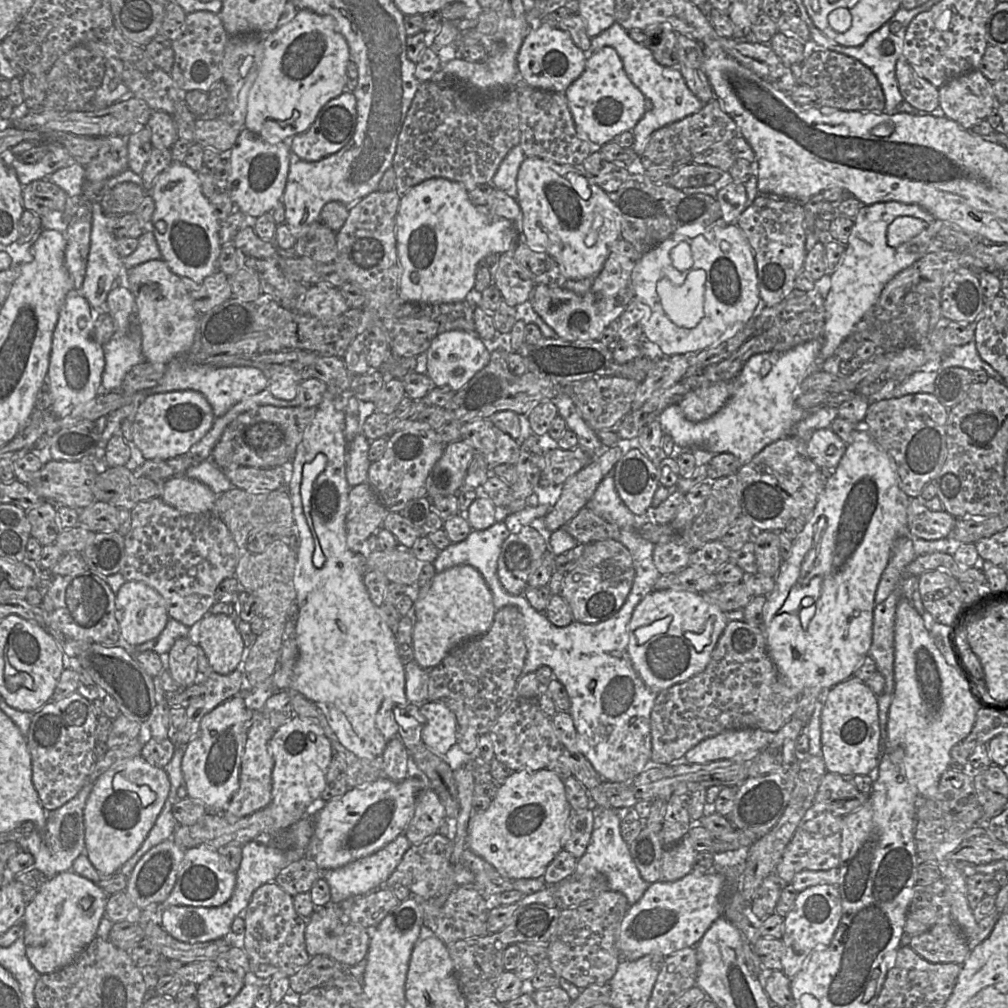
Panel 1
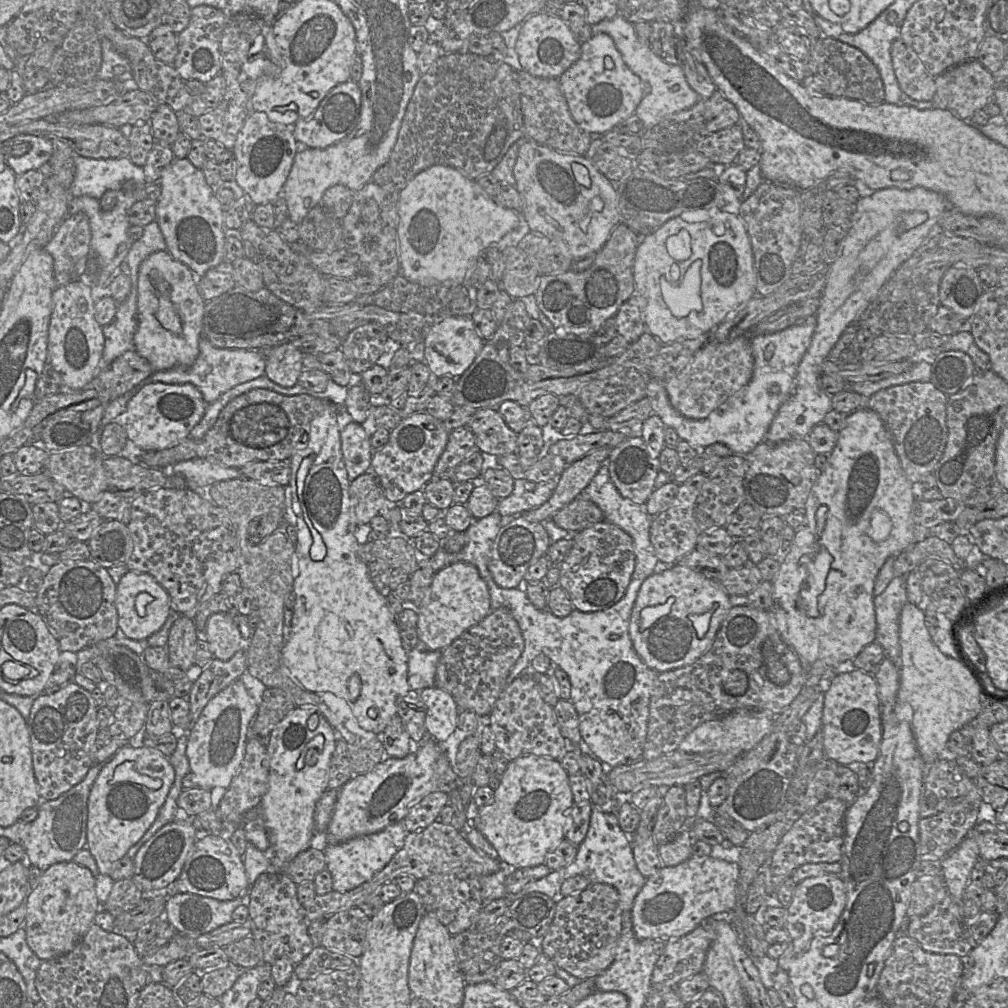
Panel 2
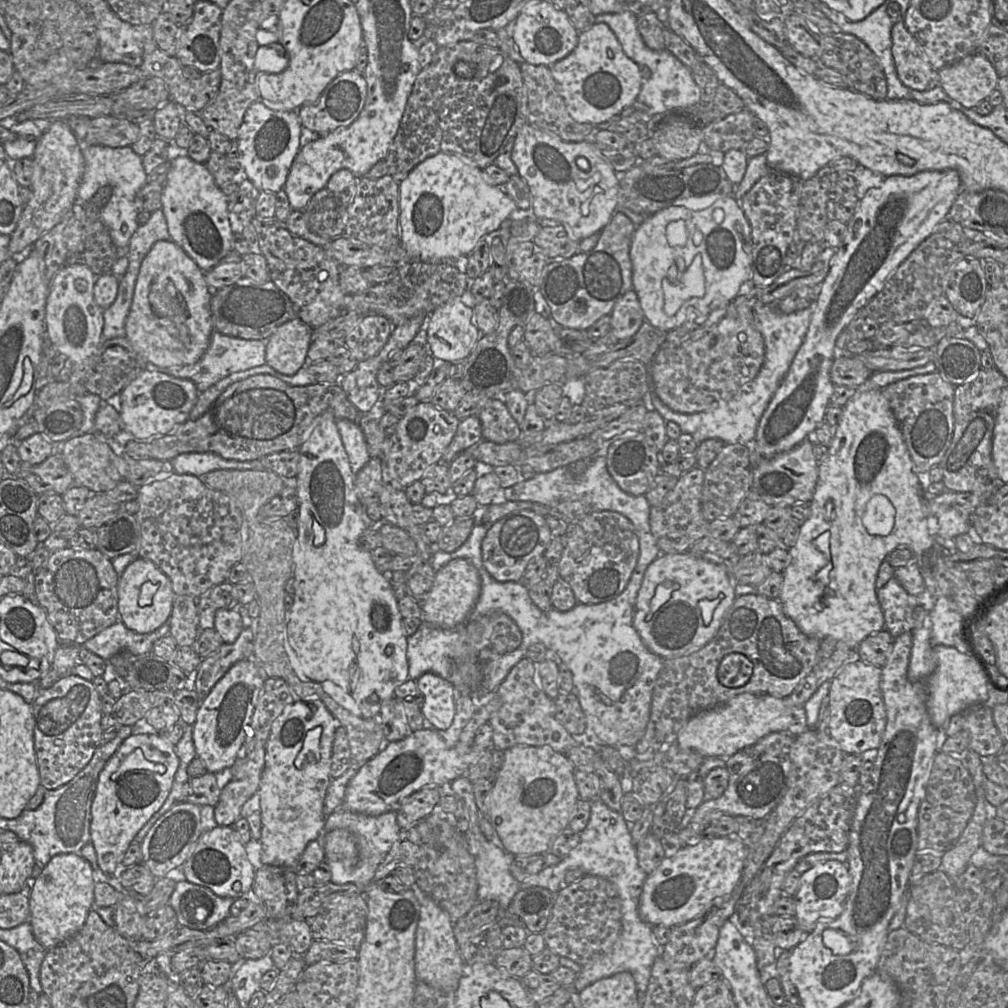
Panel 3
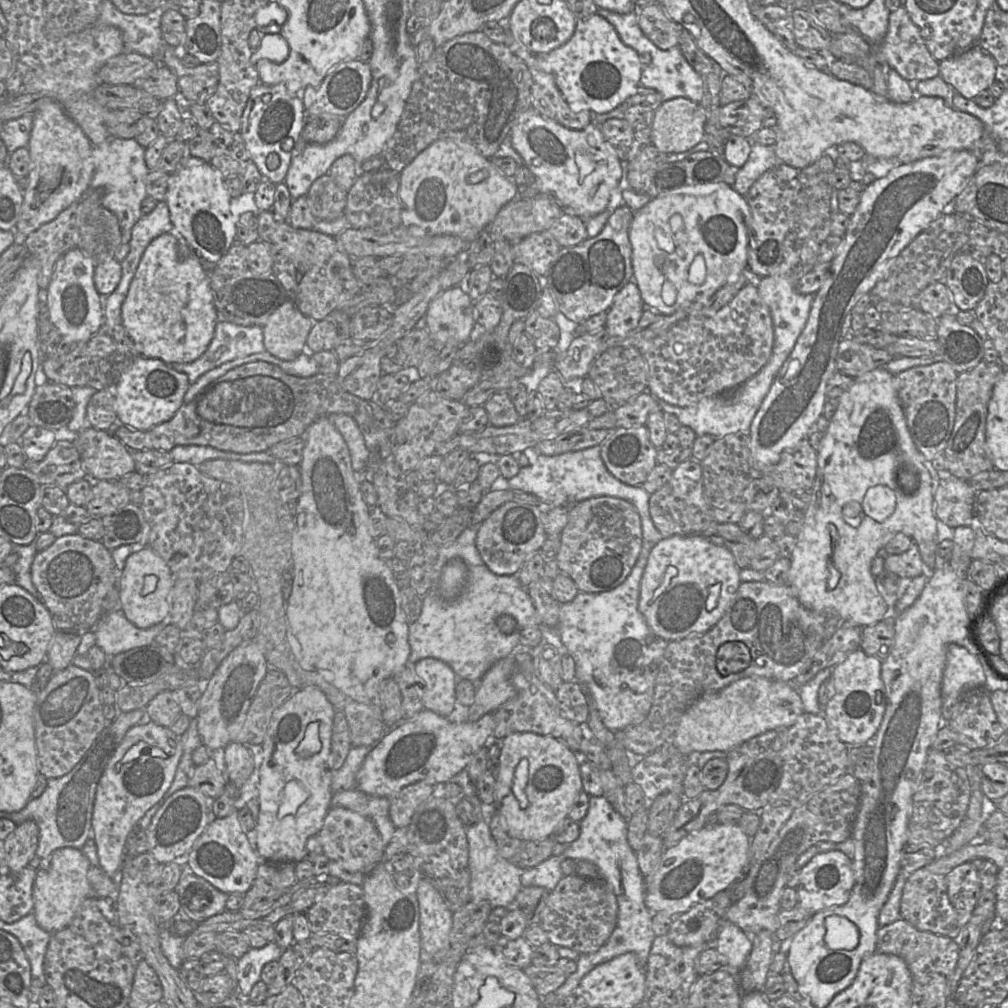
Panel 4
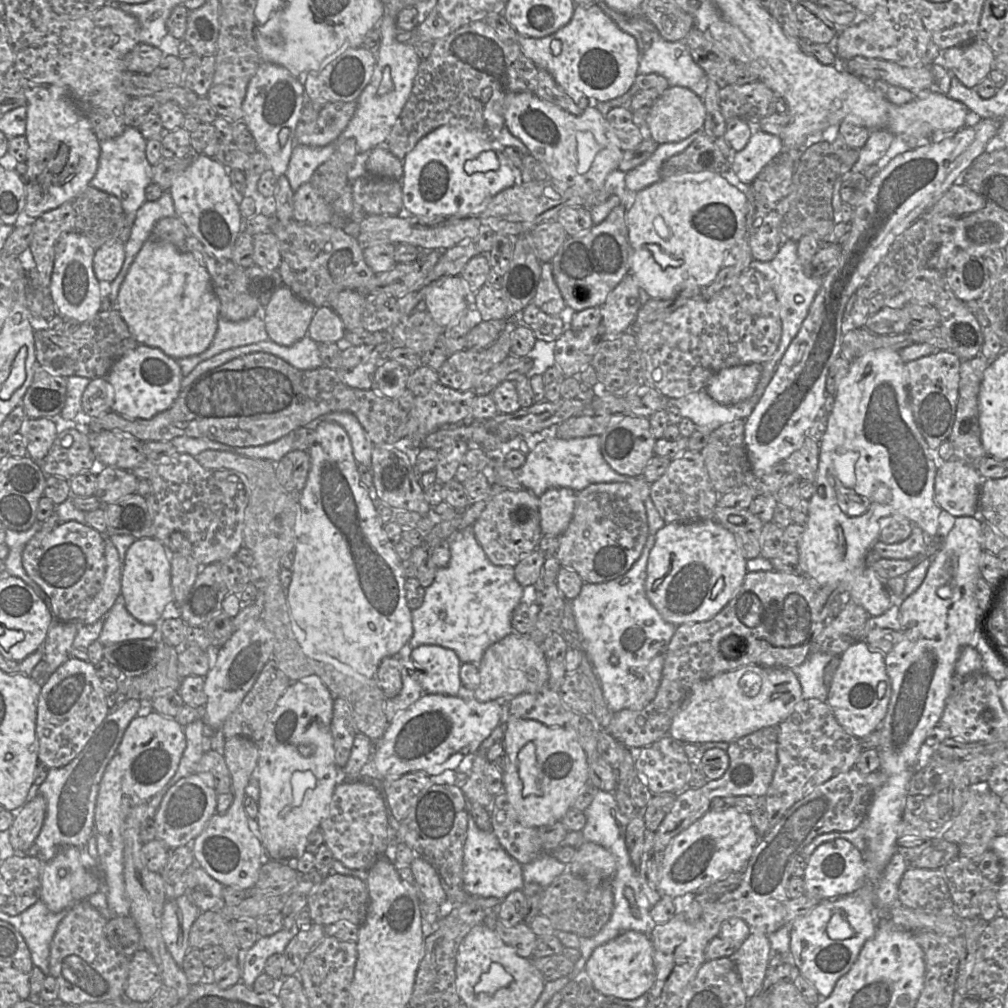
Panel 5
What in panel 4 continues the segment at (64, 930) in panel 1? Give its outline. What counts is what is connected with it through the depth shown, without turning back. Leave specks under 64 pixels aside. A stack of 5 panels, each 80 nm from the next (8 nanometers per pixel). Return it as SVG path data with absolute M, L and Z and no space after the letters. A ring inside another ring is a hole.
M66 847L55 850L46 869L38 869L33 886L33 913L38 925L52 935L67 927L82 902L89 898L90 883L87 874L90 861L82 850Z

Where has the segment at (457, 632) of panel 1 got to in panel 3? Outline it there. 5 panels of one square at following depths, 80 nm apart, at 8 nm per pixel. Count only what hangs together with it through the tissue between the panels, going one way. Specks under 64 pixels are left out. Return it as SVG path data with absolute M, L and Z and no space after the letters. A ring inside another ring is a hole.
M454 559L435 573L433 584L422 604L422 622L442 629L454 629L467 621L480 595L480 577L465 559Z

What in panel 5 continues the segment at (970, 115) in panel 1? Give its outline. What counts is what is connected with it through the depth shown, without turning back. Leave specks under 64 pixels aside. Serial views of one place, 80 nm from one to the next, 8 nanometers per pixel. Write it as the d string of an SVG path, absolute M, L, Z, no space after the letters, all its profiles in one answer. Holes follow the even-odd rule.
M980 38L942 52L940 63L964 86L974 89L994 68L995 54Z

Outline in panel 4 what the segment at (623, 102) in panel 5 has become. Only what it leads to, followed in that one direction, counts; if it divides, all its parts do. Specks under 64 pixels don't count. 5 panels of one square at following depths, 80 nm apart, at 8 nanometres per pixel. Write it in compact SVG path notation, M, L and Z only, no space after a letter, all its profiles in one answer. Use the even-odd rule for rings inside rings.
M638 86L634 95L609 113L591 113L591 123L601 125L610 118L624 118L633 128L641 149L651 144L654 113L662 103L661 95L652 88Z

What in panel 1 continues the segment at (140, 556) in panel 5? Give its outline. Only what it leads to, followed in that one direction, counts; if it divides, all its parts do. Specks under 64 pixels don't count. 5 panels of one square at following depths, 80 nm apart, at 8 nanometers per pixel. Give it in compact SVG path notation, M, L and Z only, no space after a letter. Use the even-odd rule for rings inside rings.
M125 581L115 596L115 607L121 639L132 646L157 638L169 619L163 597L150 586L138 581Z

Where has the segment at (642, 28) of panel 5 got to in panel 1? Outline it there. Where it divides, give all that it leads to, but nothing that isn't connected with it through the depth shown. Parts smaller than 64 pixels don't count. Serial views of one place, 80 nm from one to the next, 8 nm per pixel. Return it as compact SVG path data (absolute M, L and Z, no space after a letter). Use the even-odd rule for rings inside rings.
M615 22L601 34L592 38L591 47L585 53L586 58L603 47L612 47L622 60L625 72L631 82L641 91L647 100L647 111L635 126L633 150L640 158L647 146L650 136L659 128L697 113L705 103L690 90L680 70L659 64L650 49L633 41L628 31Z

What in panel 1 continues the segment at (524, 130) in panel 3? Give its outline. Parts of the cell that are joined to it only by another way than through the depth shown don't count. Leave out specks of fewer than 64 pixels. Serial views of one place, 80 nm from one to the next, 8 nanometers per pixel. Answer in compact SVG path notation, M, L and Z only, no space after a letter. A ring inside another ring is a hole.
M526 157L518 171L517 201L522 215L521 239L533 250L545 252L559 265L566 280L592 280L602 270L614 243L620 238L618 210L609 194L587 178L582 166L557 164Z

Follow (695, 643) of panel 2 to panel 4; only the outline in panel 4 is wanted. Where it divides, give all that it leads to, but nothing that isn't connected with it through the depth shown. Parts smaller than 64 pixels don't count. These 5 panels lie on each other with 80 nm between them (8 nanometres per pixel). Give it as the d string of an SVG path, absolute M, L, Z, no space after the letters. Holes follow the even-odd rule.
M703 534L662 538L652 549L641 580L638 608L658 637L673 642L703 634L724 615L741 584L741 569L732 553Z

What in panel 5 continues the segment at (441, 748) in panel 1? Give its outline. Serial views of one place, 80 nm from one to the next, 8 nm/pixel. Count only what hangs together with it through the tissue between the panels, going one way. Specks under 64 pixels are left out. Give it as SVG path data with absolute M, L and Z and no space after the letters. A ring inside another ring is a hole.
M420 645L411 650L410 657L418 671L419 682L424 693L444 694L462 698L464 696L474 697L474 692L465 690L460 683L460 667L462 663L453 650L438 645Z

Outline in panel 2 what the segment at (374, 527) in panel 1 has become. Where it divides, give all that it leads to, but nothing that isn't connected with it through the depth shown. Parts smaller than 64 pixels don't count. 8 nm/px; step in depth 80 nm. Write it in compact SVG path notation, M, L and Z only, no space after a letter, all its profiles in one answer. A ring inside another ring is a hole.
M371 471L360 475L350 483L349 495L358 525L370 524L372 518L380 514L381 510L386 511L392 507Z

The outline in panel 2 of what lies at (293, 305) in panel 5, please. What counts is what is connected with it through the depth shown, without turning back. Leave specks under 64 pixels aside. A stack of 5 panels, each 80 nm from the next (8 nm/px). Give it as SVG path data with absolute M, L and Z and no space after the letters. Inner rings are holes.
M290 342L274 346L265 356L265 375L281 387L297 384L302 370L303 352Z

